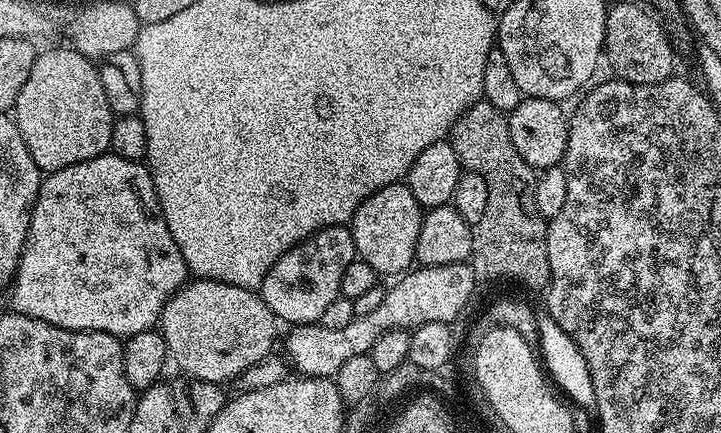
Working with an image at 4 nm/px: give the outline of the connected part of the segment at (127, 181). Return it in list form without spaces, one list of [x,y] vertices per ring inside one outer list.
[[[105,154],[49,172],[41,179],[22,258],[10,285],[10,308],[54,326],[127,338],[155,329],[166,302],[189,279],[188,267],[166,226],[147,167],[138,160]]]

